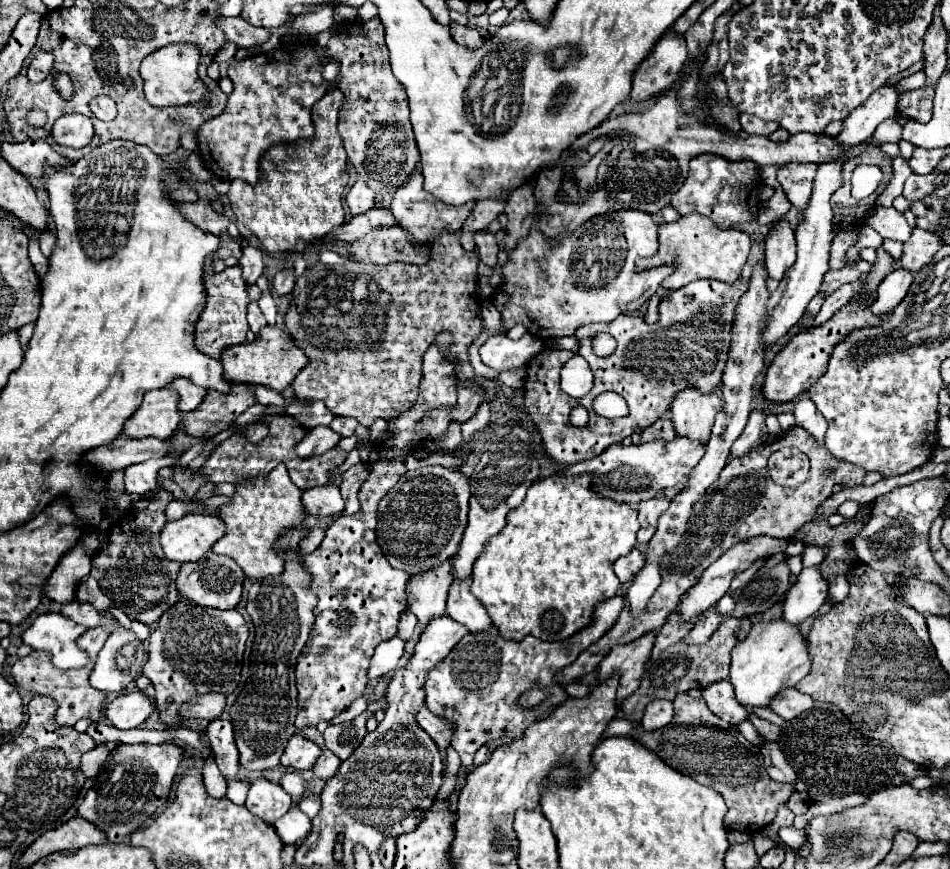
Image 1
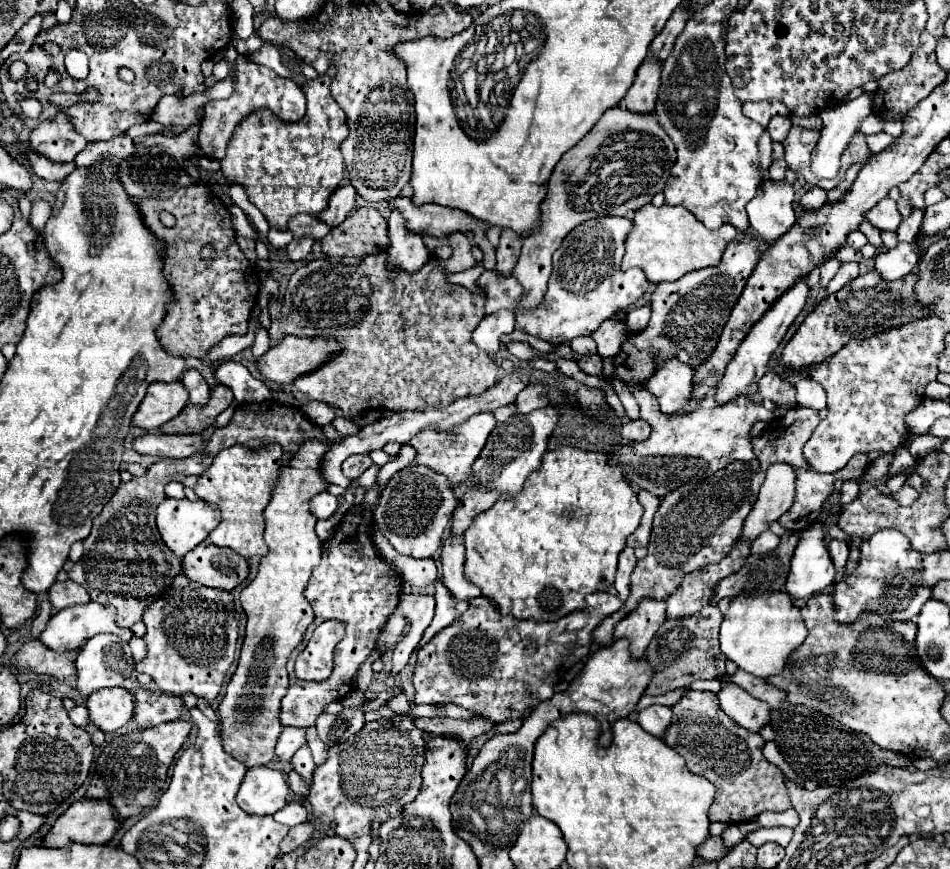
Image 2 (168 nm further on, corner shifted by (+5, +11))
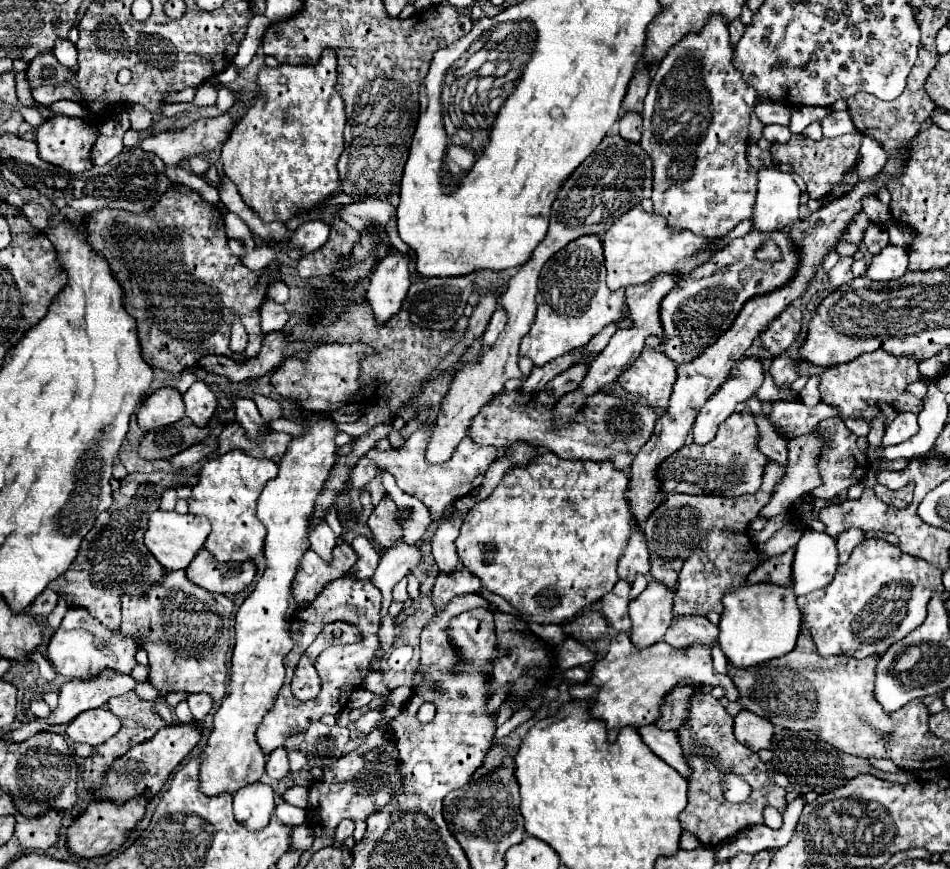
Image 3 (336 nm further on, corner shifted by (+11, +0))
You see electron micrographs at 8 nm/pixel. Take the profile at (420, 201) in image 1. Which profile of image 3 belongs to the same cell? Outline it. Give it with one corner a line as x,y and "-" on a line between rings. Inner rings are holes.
399,250
389,252
389,256
377,264
367,288
367,300
375,318
385,322
389,316
397,314
409,286
409,254

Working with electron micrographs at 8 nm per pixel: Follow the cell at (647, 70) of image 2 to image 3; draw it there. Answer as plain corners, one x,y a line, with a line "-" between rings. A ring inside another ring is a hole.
625,112
625,116
619,118
617,126
619,126
619,134
625,138
625,140
631,140
631,142
639,142
641,140
641,114
637,112

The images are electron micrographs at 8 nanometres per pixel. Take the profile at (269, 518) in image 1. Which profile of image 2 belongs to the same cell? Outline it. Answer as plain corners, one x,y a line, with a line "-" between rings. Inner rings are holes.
275,443
259,449
243,449
243,445
233,445
219,451
211,467
197,479
197,485
193,489
199,499
215,503
221,511
221,523
209,533
209,539
215,545
229,547
247,559
267,555
267,545
263,541
263,509
271,499
271,489
281,463
283,451
281,445

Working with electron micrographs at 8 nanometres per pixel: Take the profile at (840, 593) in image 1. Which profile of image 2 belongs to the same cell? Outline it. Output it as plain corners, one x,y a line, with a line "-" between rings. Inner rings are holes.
833,539
829,543
829,553
831,553
831,559
833,559
835,567
837,569
843,569
845,563
847,563
847,557
849,557
849,545
847,545
847,541

